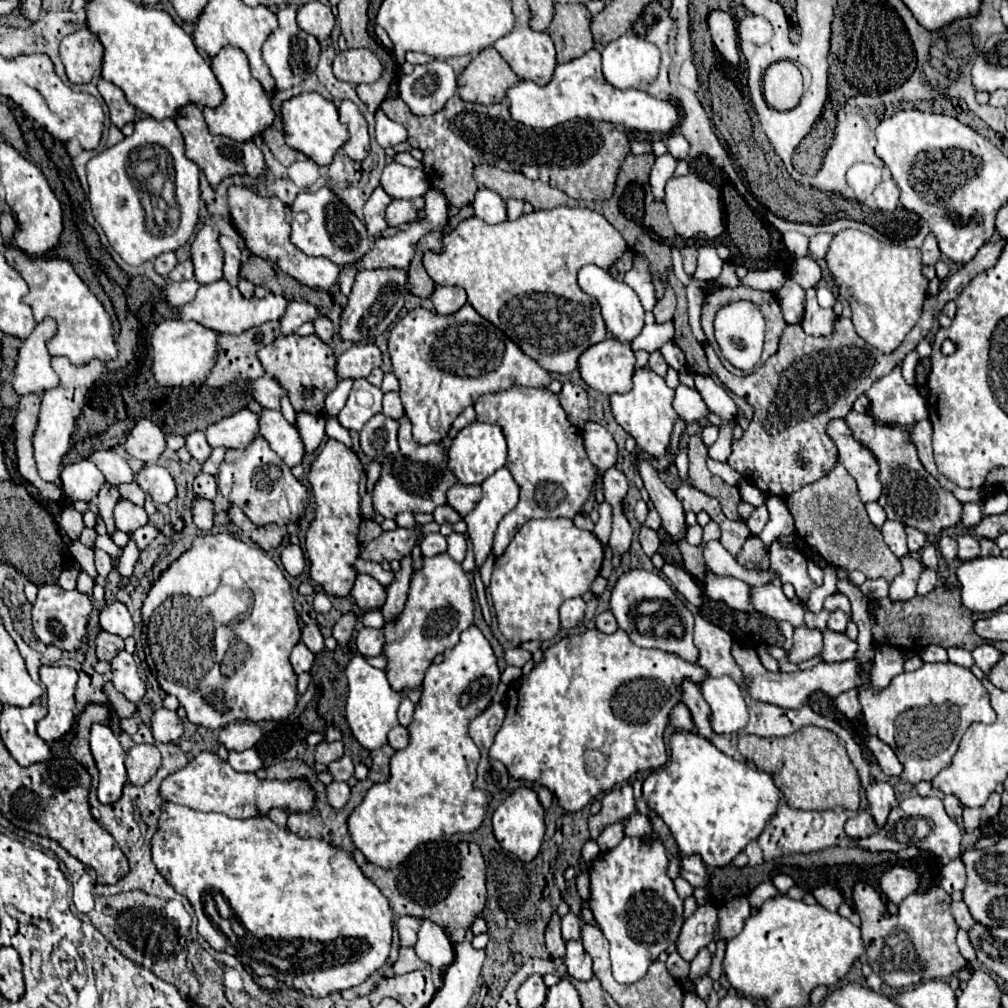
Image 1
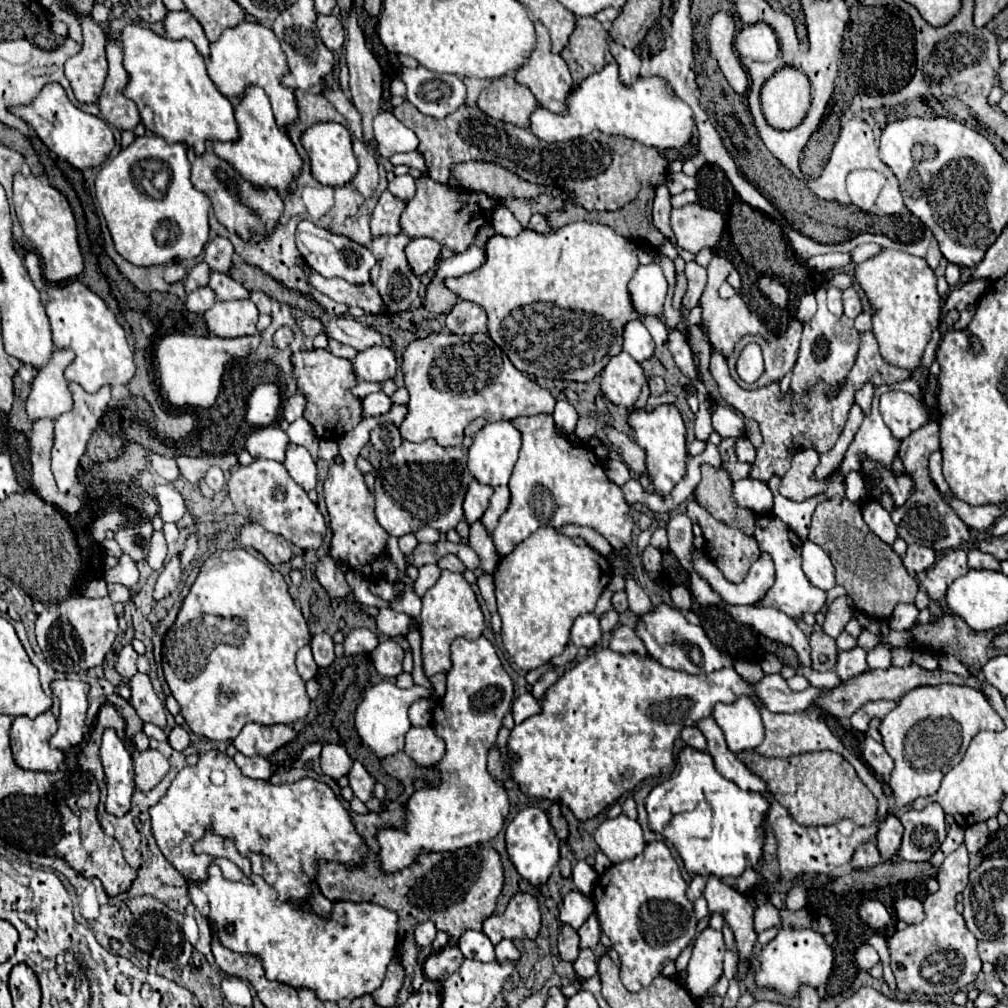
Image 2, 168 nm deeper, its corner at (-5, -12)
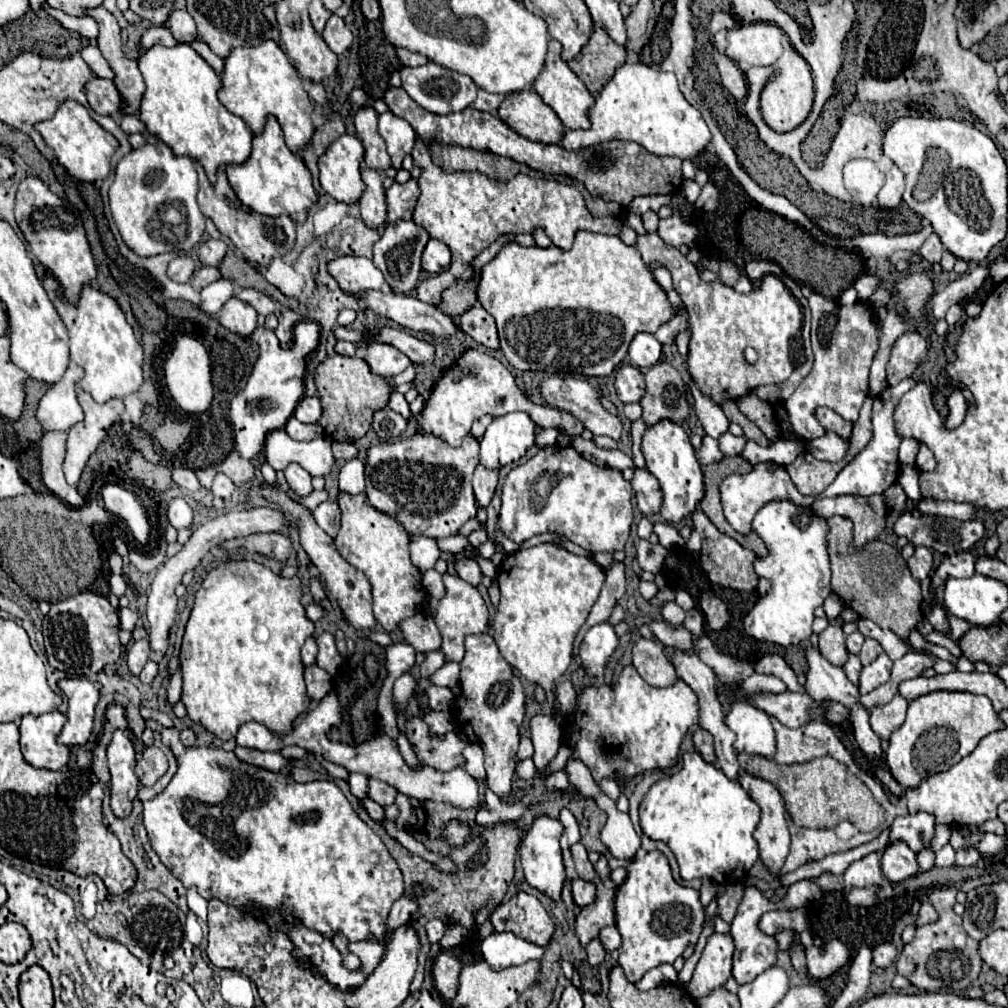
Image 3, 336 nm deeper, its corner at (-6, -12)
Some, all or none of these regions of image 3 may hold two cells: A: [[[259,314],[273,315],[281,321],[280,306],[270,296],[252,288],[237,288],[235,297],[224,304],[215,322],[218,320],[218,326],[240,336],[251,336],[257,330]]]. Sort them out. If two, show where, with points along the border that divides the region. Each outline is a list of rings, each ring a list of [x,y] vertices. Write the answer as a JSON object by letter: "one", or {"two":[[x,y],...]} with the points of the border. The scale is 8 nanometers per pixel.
{"A":{"two":[[235,297],[248,303],[258,314]]}}

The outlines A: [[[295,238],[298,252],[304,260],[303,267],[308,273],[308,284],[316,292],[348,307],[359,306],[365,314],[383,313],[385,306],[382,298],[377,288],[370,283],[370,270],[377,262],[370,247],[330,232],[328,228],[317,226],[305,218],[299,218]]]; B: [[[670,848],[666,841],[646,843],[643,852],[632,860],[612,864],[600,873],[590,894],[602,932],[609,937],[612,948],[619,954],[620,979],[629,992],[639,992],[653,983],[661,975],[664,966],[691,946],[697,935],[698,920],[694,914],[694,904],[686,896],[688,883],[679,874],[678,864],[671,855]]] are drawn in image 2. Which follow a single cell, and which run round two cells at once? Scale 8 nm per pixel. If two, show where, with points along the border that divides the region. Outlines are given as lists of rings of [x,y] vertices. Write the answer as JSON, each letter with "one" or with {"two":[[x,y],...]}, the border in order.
{"A":{"two":[[304,264],[326,277],[337,276],[353,283],[369,283]]},"B":"one"}

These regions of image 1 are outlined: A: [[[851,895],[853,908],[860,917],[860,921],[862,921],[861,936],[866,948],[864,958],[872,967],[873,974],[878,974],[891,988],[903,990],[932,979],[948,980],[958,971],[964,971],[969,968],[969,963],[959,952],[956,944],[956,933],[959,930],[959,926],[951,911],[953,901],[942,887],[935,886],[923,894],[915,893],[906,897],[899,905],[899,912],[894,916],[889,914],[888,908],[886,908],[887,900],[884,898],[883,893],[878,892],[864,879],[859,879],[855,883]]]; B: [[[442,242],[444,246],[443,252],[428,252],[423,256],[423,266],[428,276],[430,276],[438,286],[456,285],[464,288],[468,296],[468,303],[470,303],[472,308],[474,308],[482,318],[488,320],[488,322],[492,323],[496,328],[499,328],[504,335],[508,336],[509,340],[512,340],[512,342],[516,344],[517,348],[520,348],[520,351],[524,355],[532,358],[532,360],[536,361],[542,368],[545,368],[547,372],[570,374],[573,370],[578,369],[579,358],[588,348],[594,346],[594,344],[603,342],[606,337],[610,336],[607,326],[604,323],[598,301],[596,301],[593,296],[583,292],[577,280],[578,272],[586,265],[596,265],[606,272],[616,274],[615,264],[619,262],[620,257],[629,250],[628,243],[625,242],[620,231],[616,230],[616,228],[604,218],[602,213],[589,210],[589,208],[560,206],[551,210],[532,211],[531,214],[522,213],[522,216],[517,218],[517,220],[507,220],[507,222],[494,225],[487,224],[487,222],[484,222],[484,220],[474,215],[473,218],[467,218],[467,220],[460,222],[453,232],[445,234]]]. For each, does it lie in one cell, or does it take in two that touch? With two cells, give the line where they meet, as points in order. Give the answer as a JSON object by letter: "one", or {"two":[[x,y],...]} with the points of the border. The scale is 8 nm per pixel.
{"A":"one","B":"one"}

